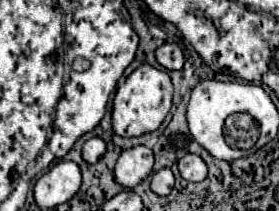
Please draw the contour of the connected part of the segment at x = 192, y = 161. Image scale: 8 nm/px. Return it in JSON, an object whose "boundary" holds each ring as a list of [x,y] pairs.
{"boundary":[[[186,154],[184,158],[180,158],[178,170],[180,170],[182,178],[190,180],[190,182],[202,182],[206,178],[206,172],[208,172],[204,160],[196,154]]]}

